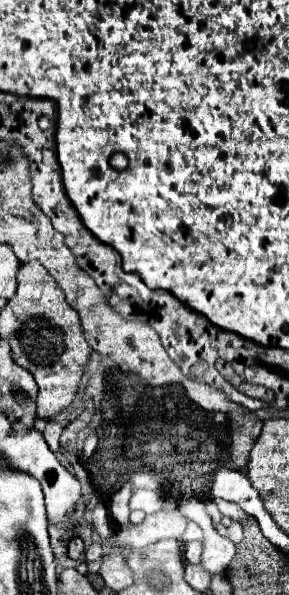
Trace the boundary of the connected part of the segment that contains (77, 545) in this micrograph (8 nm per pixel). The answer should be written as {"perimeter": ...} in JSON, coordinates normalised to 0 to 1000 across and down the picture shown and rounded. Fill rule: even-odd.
{"perimeter":[[[256,904],[256,908],[242,908],[242,914],[235,914],[235,934],[249,938],[249,941],[284,941],[284,931],[291,931],[291,911],[277,908],[277,904]]]}

